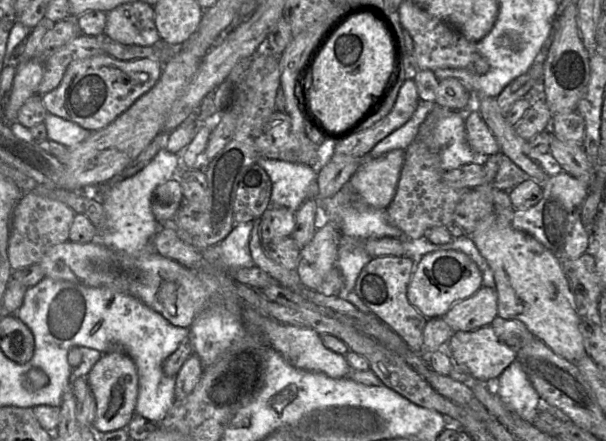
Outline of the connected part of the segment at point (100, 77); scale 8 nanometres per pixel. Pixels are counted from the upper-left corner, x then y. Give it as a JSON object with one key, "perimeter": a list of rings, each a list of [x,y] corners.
{"perimeter":[[[108,54],[72,62],[54,90],[42,95],[48,113],[95,132],[107,127],[149,92],[161,77],[164,64],[150,59],[123,61]]]}

